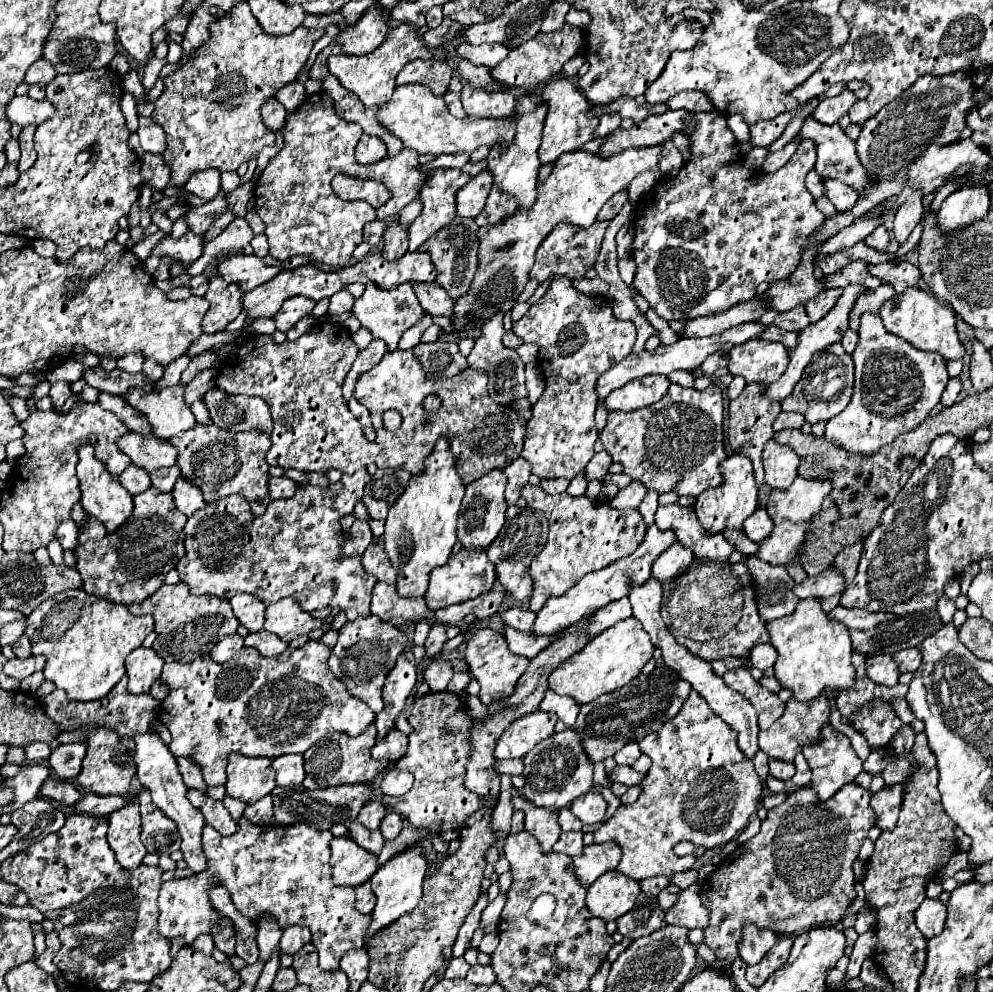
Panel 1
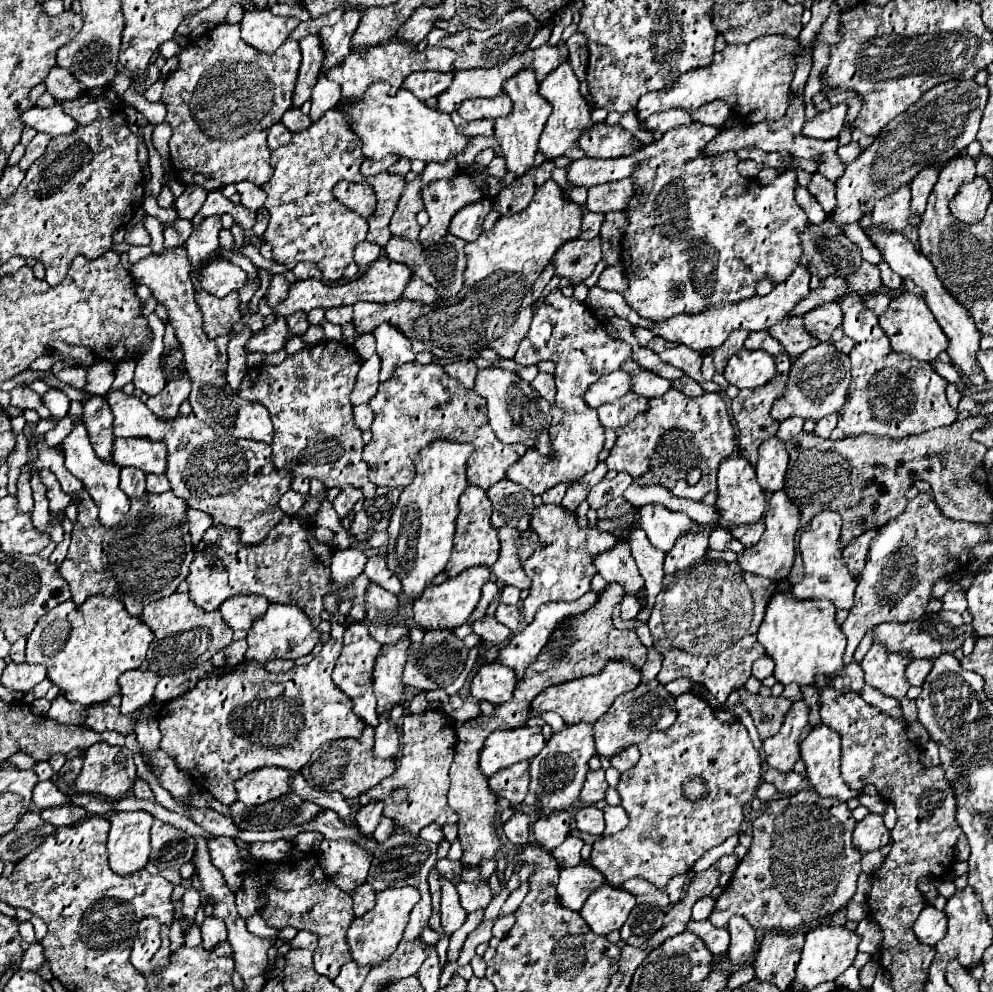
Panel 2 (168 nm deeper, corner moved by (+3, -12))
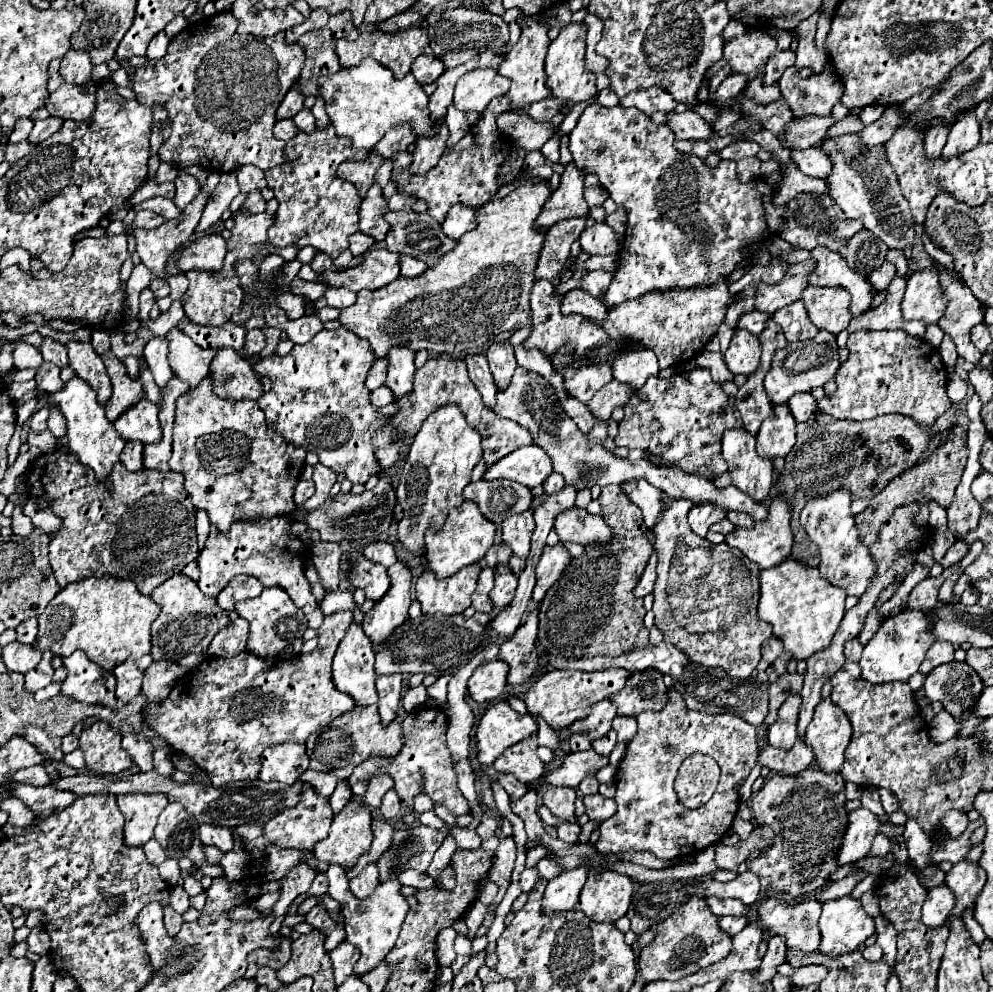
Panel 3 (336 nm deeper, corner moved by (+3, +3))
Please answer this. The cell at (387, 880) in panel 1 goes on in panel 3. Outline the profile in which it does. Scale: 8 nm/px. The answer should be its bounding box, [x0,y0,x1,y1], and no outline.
[325,865,410,974]

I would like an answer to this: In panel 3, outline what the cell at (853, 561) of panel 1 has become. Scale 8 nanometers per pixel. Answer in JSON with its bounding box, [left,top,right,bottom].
[856,412,970,546]

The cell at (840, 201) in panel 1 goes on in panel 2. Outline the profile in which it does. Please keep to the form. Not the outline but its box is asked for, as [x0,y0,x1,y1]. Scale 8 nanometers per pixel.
[808,173,836,213]

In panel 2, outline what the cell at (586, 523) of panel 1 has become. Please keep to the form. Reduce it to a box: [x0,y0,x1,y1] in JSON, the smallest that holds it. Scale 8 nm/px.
[524,505,618,623]

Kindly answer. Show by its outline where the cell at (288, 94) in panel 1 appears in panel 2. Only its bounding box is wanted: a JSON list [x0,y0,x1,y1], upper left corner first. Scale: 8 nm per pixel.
[282,109,312,133]

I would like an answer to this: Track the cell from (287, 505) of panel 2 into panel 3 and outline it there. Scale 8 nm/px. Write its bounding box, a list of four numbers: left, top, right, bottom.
[294,480,314,502]

